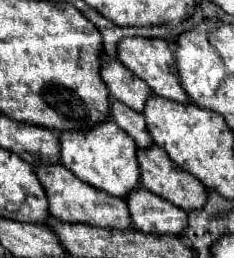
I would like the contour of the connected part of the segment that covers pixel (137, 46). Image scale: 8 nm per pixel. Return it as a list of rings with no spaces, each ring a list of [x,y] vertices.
[[[126,37],[118,43],[118,61],[136,73],[156,95],[162,95],[166,99],[174,99],[178,103],[190,103],[184,89],[178,85],[178,71],[172,59],[170,45],[164,39],[148,39],[148,37]]]

